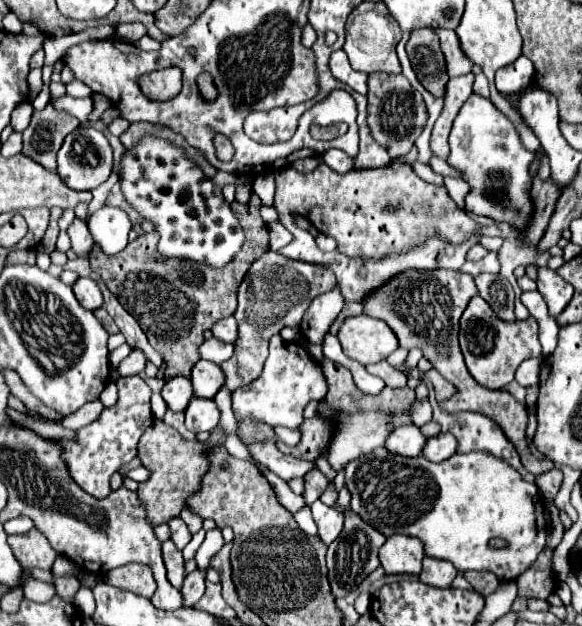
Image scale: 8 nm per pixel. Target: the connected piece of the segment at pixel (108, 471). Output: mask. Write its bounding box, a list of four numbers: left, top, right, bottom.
[61,375,153,499]

